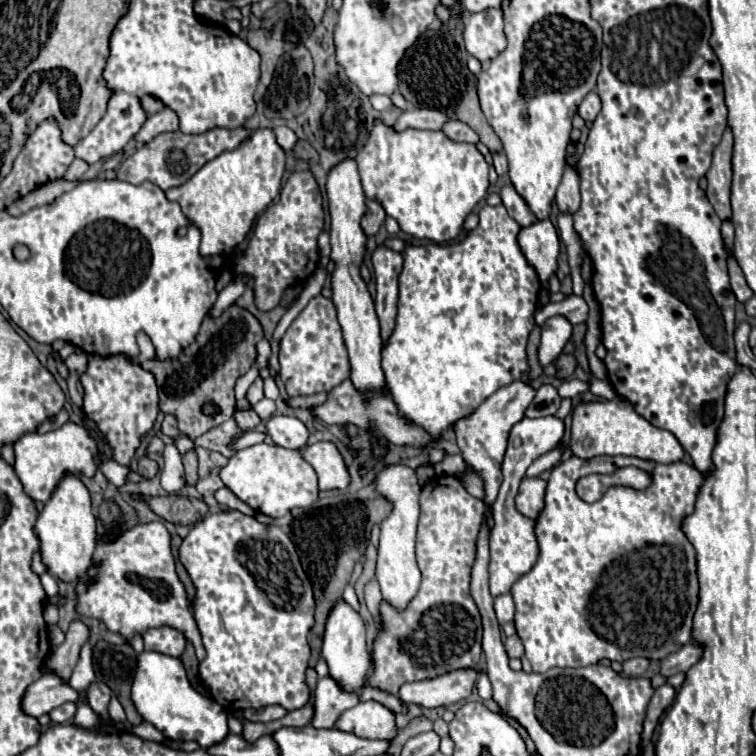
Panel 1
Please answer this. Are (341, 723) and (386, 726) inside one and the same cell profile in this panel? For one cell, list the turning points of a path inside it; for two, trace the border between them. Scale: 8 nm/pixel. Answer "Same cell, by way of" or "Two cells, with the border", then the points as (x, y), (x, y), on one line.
Same cell, by way of (350, 716), (370, 728)

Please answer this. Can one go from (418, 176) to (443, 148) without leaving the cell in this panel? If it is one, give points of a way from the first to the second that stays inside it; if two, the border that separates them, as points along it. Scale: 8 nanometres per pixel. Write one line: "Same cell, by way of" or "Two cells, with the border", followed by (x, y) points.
Same cell, by way of (431, 167)

